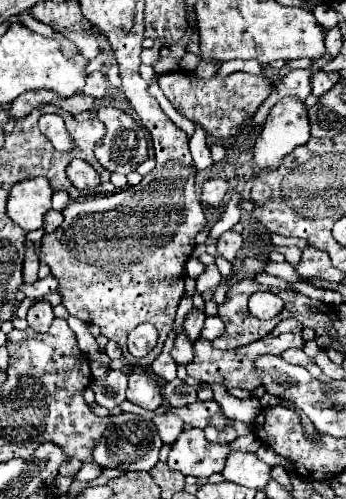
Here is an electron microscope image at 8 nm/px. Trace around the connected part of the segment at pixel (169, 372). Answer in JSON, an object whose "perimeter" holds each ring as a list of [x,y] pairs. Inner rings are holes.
{"perimeter":[[[172,330],[165,341],[163,352],[161,352],[161,354],[153,360],[153,364],[151,364],[151,370],[153,370],[159,378],[163,378],[165,382],[171,382],[171,380],[175,378],[175,372],[177,372],[177,364],[173,362],[173,358],[169,358],[169,352],[174,345],[175,337],[176,331]]]}

